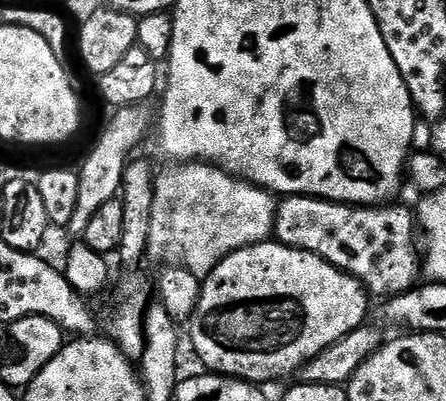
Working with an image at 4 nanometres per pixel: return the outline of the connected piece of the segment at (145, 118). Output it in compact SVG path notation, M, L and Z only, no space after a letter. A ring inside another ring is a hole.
M136 104L130 108L118 108L112 113L113 117L110 118L105 133L90 150L85 165L79 168L79 203L75 206L75 215L71 217L68 226L70 233L83 234L87 230L87 222L99 210L99 206L118 199L124 180L124 170L134 155L132 152L148 130L150 133L155 120L154 113L152 116L147 109L148 107Z

